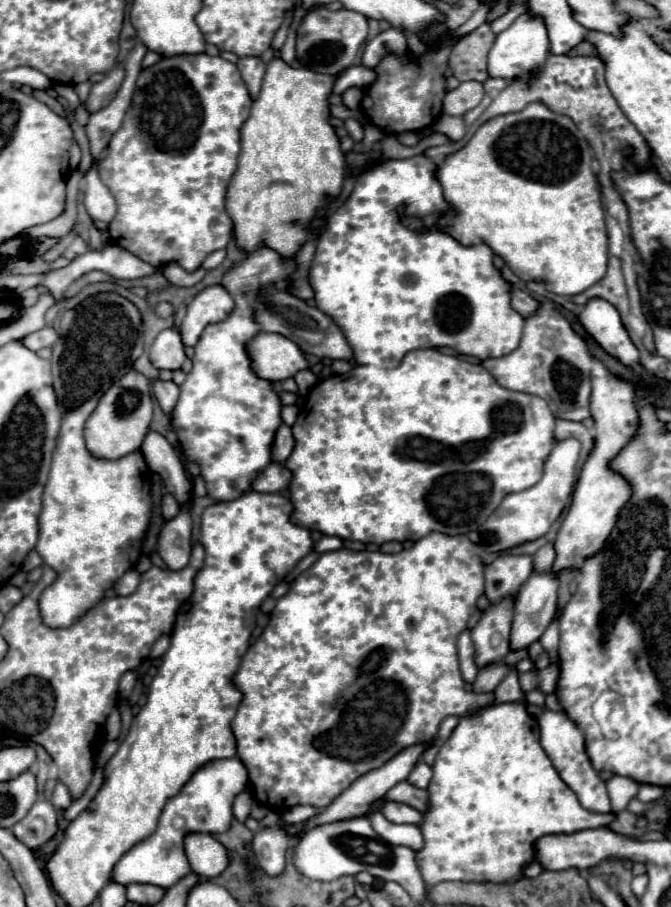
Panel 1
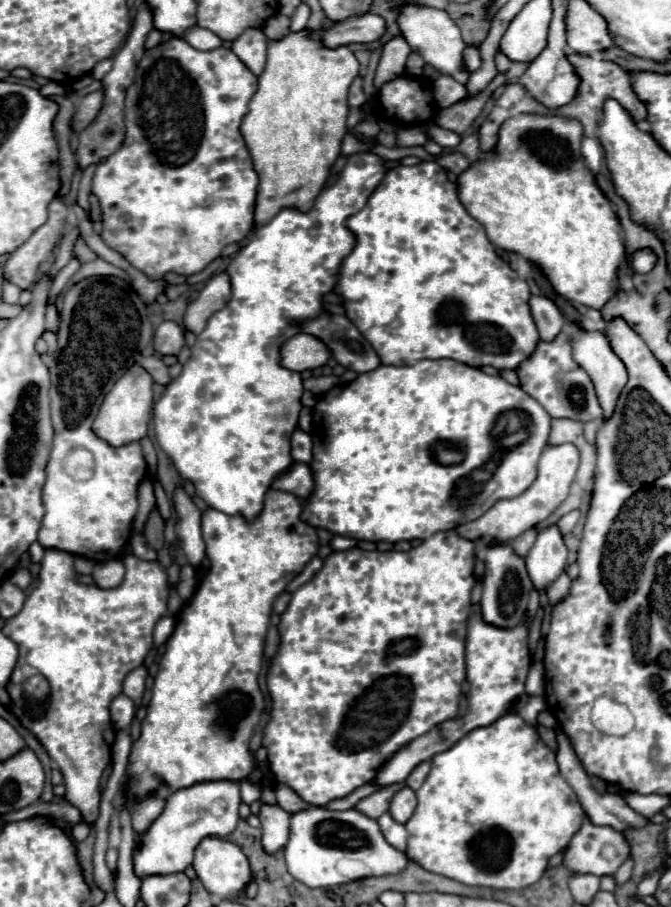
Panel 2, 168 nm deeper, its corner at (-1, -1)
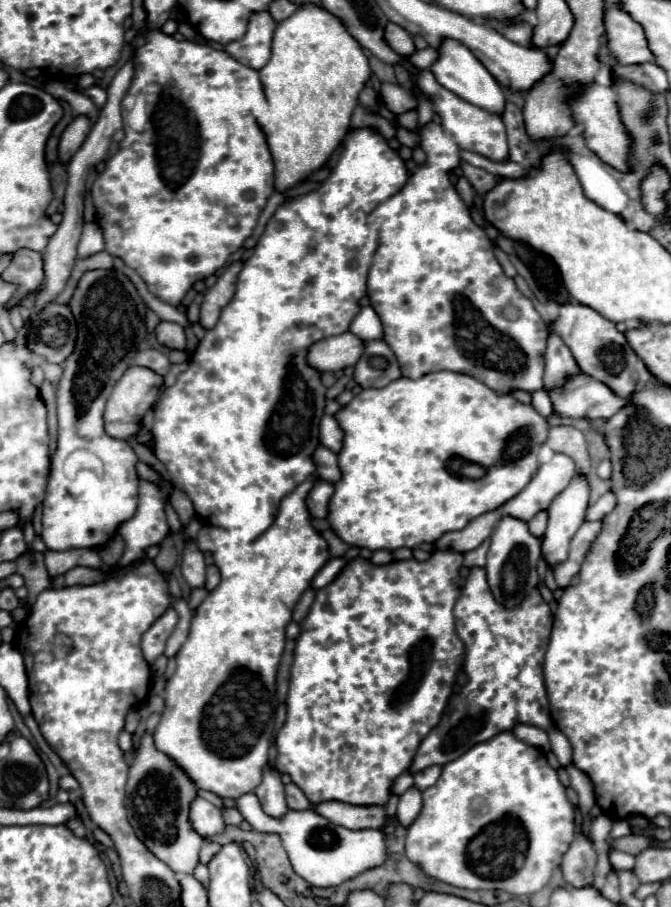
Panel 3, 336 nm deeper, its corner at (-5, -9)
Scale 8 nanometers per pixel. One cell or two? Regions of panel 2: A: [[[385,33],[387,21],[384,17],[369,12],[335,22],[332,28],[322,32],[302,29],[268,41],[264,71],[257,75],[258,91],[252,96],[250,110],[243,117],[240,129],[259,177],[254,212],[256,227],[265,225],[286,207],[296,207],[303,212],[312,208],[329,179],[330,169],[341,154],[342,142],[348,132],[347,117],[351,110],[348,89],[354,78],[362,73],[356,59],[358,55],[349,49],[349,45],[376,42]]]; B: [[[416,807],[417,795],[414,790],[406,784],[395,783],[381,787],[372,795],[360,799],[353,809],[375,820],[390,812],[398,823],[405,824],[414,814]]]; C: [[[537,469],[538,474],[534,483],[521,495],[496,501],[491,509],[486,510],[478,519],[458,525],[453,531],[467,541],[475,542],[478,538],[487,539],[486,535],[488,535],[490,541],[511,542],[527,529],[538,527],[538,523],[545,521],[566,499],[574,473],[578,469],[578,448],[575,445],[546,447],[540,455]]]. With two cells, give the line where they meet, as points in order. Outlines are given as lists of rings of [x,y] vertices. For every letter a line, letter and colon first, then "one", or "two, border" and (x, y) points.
A: two, border (322, 32), (320, 39), (329, 47), (342, 44), (348, 46)
B: two, border (403, 784), (391, 797), (389, 811)
C: one

